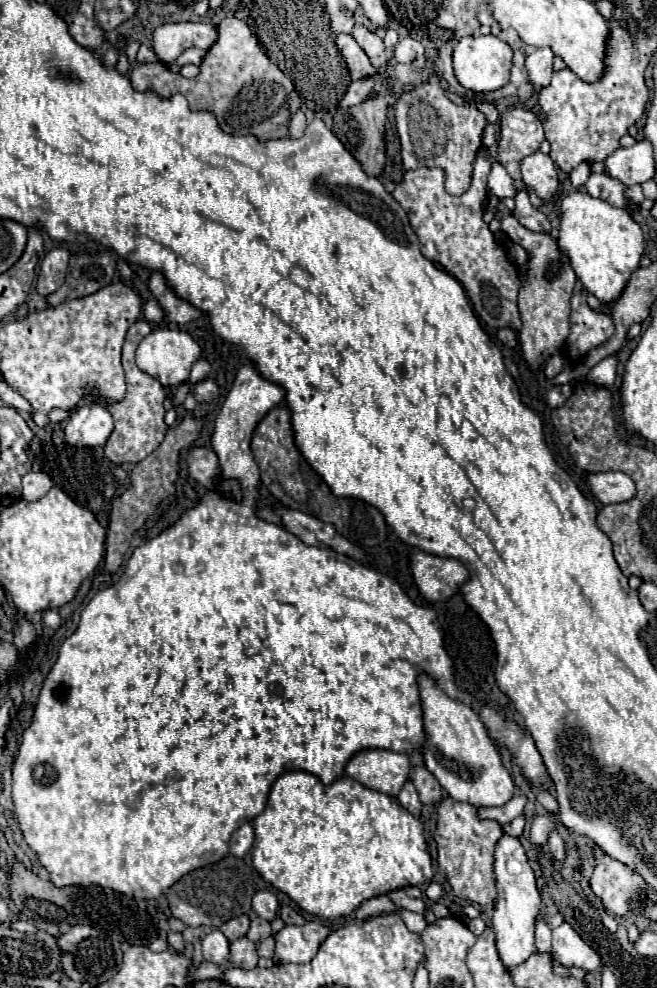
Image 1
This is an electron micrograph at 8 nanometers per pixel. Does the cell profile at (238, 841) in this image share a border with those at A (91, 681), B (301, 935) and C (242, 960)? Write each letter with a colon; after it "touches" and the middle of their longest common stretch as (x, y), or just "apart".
A: touches (233, 833)
B: apart
C: apart

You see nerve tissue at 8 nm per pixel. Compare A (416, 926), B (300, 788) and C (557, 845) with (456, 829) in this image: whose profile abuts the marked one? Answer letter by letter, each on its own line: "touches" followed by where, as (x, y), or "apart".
A: apart
B: touches (435, 862)
C: apart

